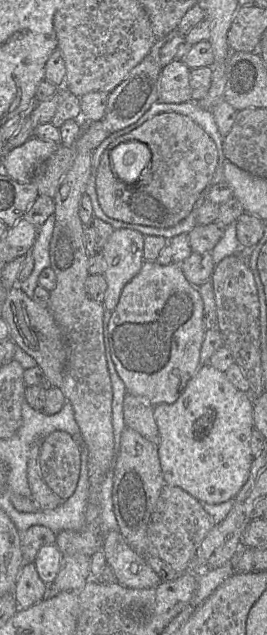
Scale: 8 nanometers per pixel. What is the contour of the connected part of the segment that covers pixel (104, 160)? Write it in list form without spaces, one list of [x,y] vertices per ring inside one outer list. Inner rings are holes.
[[[175,112],[160,113],[119,137],[104,151],[96,175],[97,199],[103,212],[112,219],[170,228],[190,214],[200,194],[214,177],[217,166],[216,144],[197,123]],[[135,140],[149,147],[152,154],[150,170],[144,172],[136,183],[127,184],[112,172],[111,156],[117,147]]]

